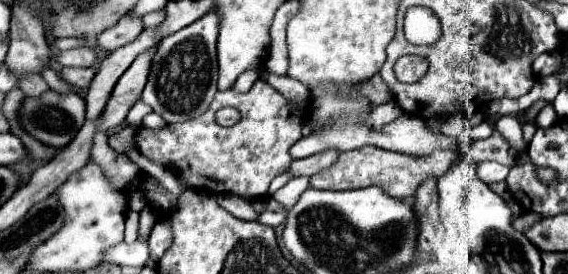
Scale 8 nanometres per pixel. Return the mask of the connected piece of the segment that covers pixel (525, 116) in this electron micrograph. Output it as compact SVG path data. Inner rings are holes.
M538 100L538 102L534 102L528 110L524 110L524 112L518 114L518 122L520 122L520 124L534 124L538 112L540 112L544 106L548 106L548 104L550 104L550 102L546 102L546 100Z

